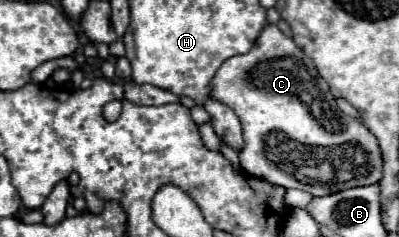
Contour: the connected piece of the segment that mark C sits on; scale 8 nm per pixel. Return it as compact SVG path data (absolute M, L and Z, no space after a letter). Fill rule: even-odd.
M272 24L248 54L232 56L218 68L208 96L234 108L242 120L246 146L240 152L240 164L250 176L262 176L282 188L300 188L312 196L382 180L382 152L376 136L358 118L340 112L314 62L306 60L294 40Z

